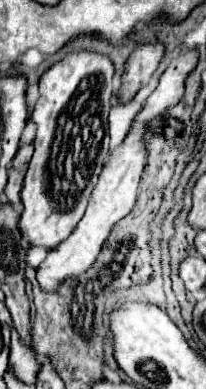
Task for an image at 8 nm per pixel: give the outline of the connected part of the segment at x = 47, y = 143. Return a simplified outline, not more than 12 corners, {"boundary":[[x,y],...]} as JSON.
{"boundary":[[114,64],[40,76],[20,192],[28,246],[74,232],[108,156]]}

